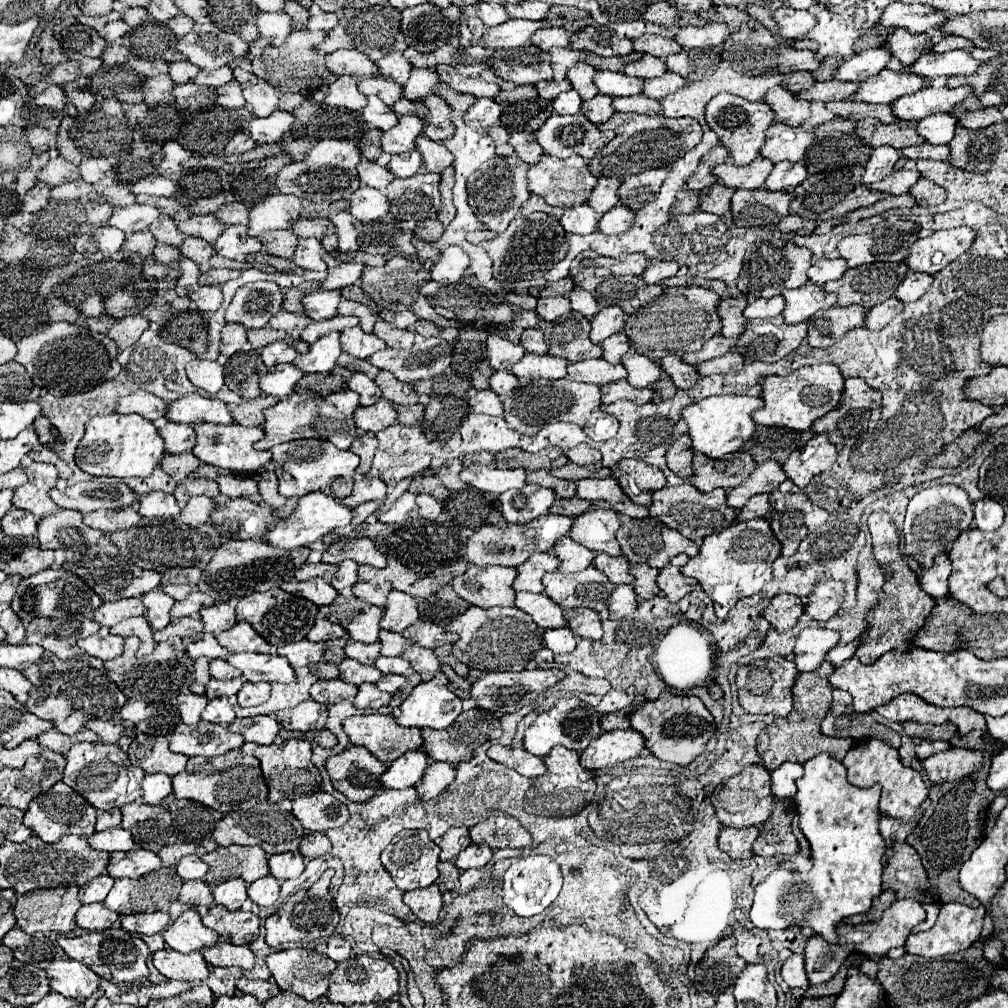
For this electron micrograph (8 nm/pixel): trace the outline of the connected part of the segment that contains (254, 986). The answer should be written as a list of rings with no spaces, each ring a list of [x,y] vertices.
[[[240,978],[236,980],[236,988],[244,994],[252,994],[256,996],[260,1002],[266,1002],[270,1000],[272,996],[278,996],[280,994],[280,988],[276,986],[276,980],[246,980],[246,978]]]

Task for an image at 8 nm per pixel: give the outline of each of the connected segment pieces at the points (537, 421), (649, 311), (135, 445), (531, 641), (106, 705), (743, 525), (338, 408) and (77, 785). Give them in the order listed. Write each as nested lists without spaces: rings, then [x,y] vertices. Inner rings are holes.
[[[568,378],[560,380],[520,380],[520,386],[514,388],[508,396],[502,396],[504,402],[504,418],[510,428],[522,434],[536,434],[550,422],[572,422],[586,430],[586,434],[596,440],[604,442],[616,436],[618,420],[608,414],[602,406],[602,390],[596,384],[574,382]]]
[[[688,286],[688,288],[664,288],[664,292],[636,310],[628,324],[624,326],[624,332],[630,336],[632,350],[650,356],[652,360],[662,360],[668,354],[684,356],[688,352],[696,352],[704,346],[706,340],[720,334],[722,320],[718,314],[720,296],[708,288],[700,286]]]
[[[112,412],[106,416],[94,416],[86,424],[86,434],[80,440],[80,446],[76,448],[76,464],[92,476],[150,476],[154,468],[160,466],[164,454],[164,440],[150,420],[140,414]]]
[[[470,606],[462,616],[446,624],[448,632],[456,632],[460,640],[454,644],[454,656],[468,664],[470,668],[478,668],[484,672],[492,670],[524,670],[528,662],[544,648],[542,628],[534,624],[532,616],[518,608],[478,608]]]
[[[46,652],[46,656],[32,664],[32,668],[26,668],[24,674],[34,684],[30,698],[26,700],[24,706],[32,714],[42,716],[44,720],[52,720],[62,734],[76,734],[84,730],[86,722],[92,718],[118,720],[122,706],[128,702],[128,698],[106,674],[104,662],[88,654],[82,654],[80,658],[72,660],[60,660],[52,652]],[[60,700],[62,706],[58,706]]]
[[[756,518],[746,522],[736,522],[732,528],[722,530],[718,534],[706,536],[702,540],[698,556],[690,558],[690,562],[682,568],[684,576],[692,576],[700,582],[702,590],[716,604],[716,616],[724,618],[736,600],[744,596],[754,596],[762,590],[764,584],[772,580],[772,562],[780,556],[782,544],[772,532],[768,520]]]
[[[338,390],[326,396],[320,394],[292,394],[278,404],[264,410],[264,438],[256,442],[256,448],[270,450],[282,442],[298,440],[298,438],[324,438],[330,440],[336,448],[348,450],[356,440],[356,424],[354,410],[360,406],[360,396],[352,390]]]
[[[80,742],[74,744],[66,754],[66,770],[64,782],[82,794],[96,810],[112,810],[122,808],[128,802],[136,802],[142,798],[142,780],[146,772],[138,766],[130,764],[130,758],[118,744],[108,742]]]

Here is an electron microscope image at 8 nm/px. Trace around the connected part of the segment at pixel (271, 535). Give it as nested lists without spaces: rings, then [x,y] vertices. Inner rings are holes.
[[[312,492],[308,496],[302,496],[294,514],[290,518],[286,518],[284,524],[278,524],[278,526],[272,526],[268,530],[268,542],[278,546],[278,548],[286,548],[286,550],[292,550],[292,548],[298,548],[298,546],[308,546],[312,544],[318,536],[324,536],[336,528],[346,528],[354,518],[354,512],[350,508],[346,508],[342,504],[342,500],[338,498],[332,498],[324,492]]]

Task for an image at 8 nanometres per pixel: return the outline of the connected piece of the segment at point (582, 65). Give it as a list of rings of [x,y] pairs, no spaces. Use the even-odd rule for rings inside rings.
[[[578,62],[574,68],[568,70],[568,80],[572,82],[572,88],[582,96],[582,100],[590,100],[598,94],[594,84],[596,72],[598,70],[586,62]]]

